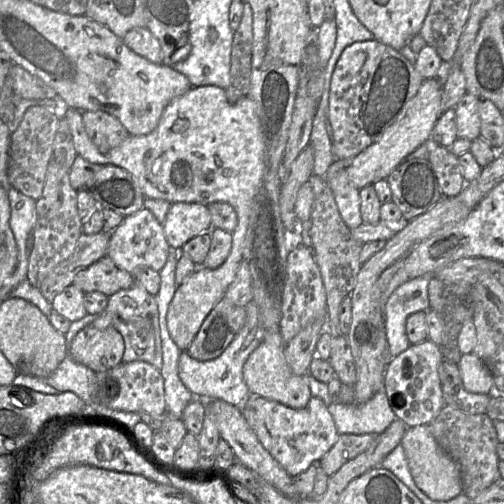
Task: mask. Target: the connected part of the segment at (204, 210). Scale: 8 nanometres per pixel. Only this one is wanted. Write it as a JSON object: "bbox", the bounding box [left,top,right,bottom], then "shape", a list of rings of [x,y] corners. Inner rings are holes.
{"bbox":[162,203,211,251],"shape":[[[173,203],[162,226],[171,250],[181,251],[189,240],[211,231],[211,215],[208,207],[203,204]]]}

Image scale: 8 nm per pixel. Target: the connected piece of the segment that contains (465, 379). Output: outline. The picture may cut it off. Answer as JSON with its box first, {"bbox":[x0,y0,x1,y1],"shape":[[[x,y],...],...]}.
{"bbox":[458,354,494,394],"shape":[[[462,354],[458,363],[464,388],[471,393],[492,394],[494,390],[494,375],[481,359],[473,354]]]}

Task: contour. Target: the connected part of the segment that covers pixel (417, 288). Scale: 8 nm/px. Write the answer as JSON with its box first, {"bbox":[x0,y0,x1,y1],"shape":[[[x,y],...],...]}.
{"bbox":[384,277,430,356],"shape":[[[430,277],[409,280],[388,298],[384,307],[385,327],[390,354],[397,356],[411,344],[406,334],[407,317],[418,311],[430,310],[428,284]]]}

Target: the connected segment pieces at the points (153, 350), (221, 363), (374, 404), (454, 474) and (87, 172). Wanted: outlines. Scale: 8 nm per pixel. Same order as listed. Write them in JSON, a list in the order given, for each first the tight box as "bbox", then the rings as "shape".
[{"bbox":[106,280,163,370],"shape":[[[135,280],[132,287],[119,290],[109,296],[106,311],[111,315],[111,326],[124,339],[125,350],[122,363],[139,360],[147,362],[158,370],[161,370],[163,365],[162,343],[159,327],[159,312],[155,297]]]},{"bbox":[179,301,265,406],"shape":[[[251,301],[245,308],[246,319],[243,327],[219,357],[209,361],[198,361],[192,358],[187,351],[180,353],[179,378],[194,397],[203,400],[221,399],[235,406],[242,406],[249,397],[250,392],[243,380],[243,365],[261,343],[265,329],[256,303]]]},{"bbox":[328,387,396,435],"shape":[[[382,387],[364,404],[331,403],[328,410],[339,434],[379,435],[396,420],[386,390]]]},{"bbox":[400,425,464,501],"shape":[[[430,425],[407,427],[400,445],[404,449],[416,486],[430,499],[448,501],[464,493],[459,465],[439,446]]]},{"bbox":[69,154,145,217],"shape":[[[77,154],[69,170],[69,181],[76,191],[89,193],[100,209],[109,209],[127,217],[143,208],[145,197],[136,180],[129,172],[113,164],[94,164]]]}]

